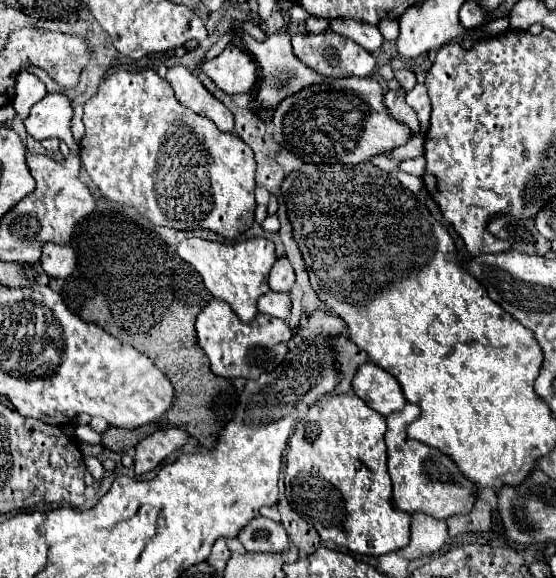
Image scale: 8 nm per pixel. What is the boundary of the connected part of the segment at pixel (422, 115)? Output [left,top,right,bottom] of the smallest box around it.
[407,84,431,134]

